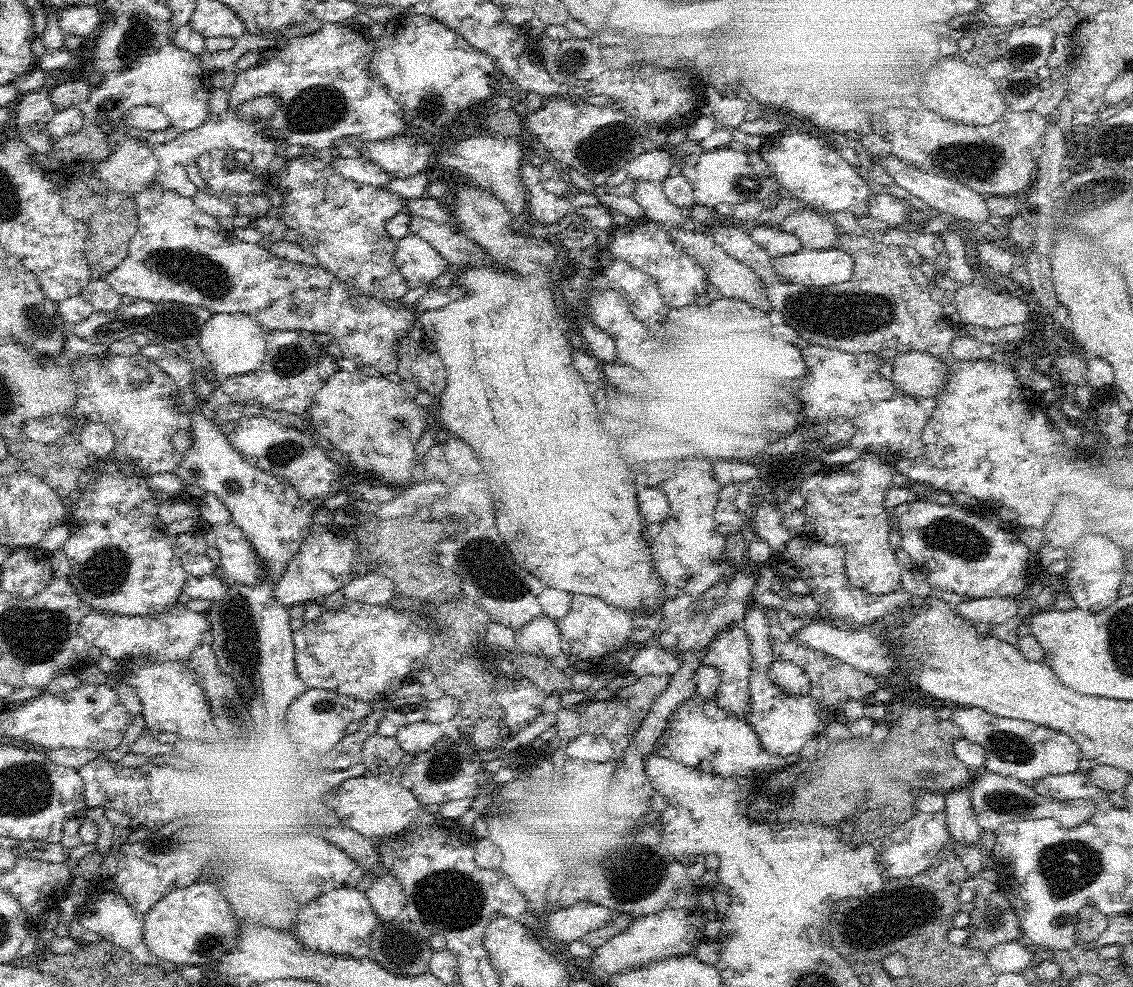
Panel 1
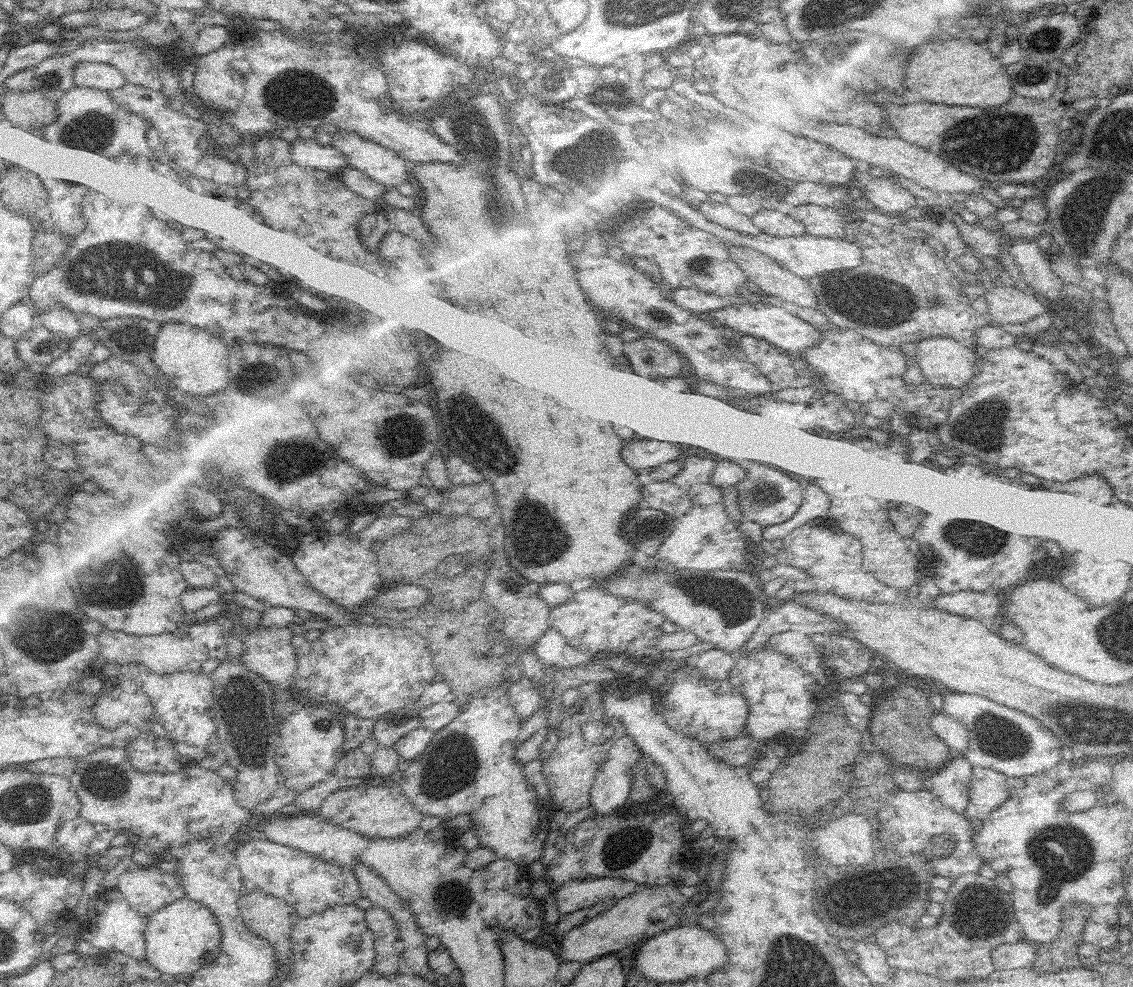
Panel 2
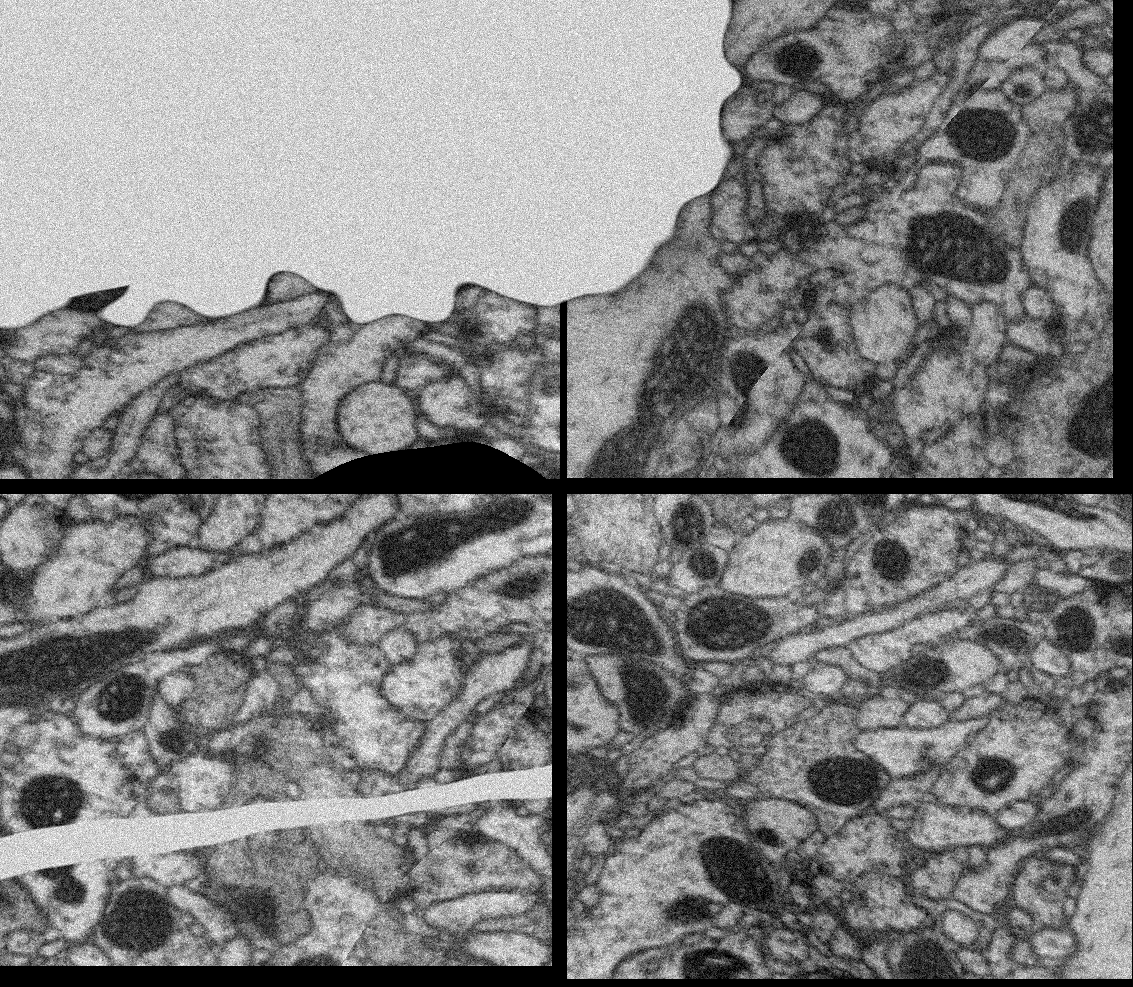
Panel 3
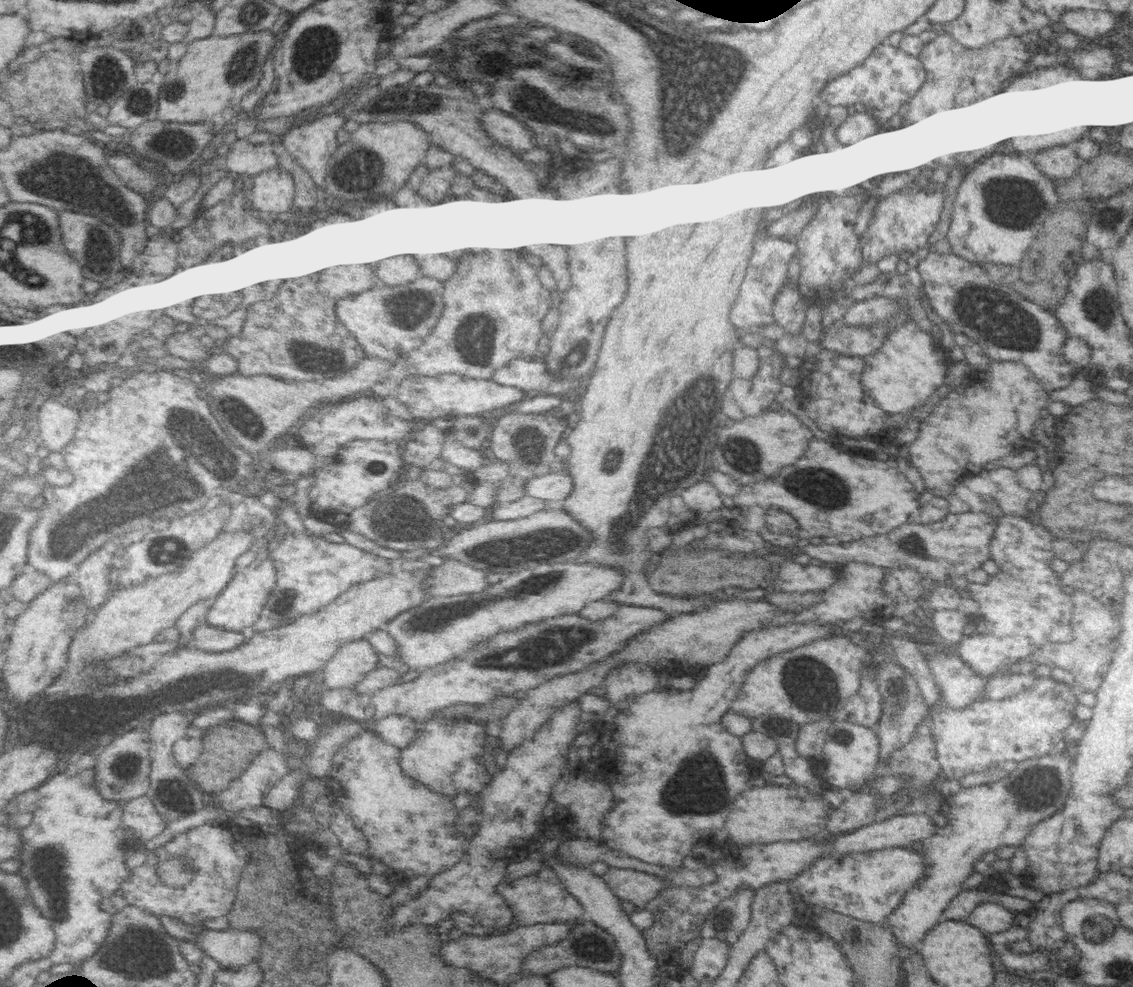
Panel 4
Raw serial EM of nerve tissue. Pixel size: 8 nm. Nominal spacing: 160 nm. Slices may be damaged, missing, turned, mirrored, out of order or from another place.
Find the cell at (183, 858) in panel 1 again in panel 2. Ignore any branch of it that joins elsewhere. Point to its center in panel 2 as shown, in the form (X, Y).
(148, 888)

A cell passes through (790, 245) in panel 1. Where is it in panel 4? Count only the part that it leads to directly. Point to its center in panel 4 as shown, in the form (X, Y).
(396, 270)

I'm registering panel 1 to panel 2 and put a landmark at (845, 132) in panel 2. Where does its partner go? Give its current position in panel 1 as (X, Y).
(848, 139)

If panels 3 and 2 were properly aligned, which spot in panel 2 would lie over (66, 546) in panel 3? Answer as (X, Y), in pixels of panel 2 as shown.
(1061, 597)

